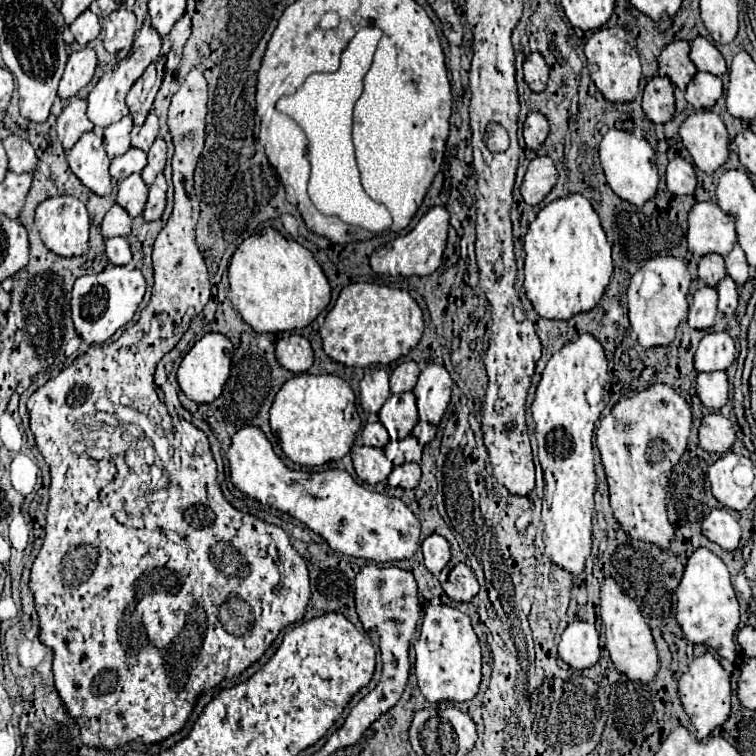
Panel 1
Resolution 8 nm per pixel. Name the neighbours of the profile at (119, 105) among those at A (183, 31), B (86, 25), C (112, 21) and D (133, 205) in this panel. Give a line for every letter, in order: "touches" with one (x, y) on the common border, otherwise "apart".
A: touches (160, 48)
B: apart
C: touches (133, 39)
D: apart

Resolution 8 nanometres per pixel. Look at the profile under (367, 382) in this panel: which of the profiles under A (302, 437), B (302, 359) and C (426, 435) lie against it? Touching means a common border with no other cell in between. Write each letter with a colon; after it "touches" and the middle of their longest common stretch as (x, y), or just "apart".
A: touches (358, 406)
B: apart
C: apart

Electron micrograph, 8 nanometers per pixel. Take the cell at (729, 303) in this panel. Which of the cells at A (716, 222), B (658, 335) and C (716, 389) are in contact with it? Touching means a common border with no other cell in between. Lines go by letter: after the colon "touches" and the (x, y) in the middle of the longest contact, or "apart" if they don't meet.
A: apart
B: apart
C: apart

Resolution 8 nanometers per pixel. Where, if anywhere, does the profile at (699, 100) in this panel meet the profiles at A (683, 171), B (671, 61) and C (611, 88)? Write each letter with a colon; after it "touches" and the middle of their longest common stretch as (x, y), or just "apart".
A: apart
B: touches (689, 80)
C: apart

